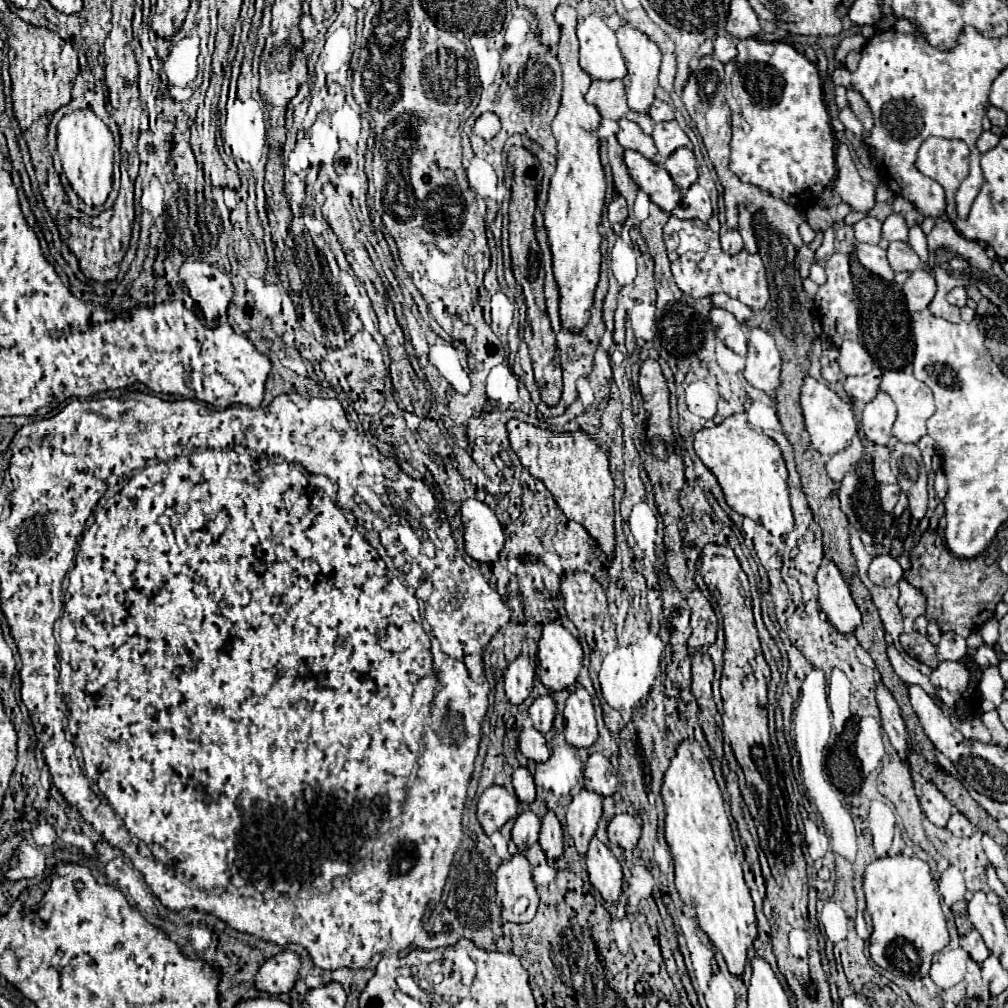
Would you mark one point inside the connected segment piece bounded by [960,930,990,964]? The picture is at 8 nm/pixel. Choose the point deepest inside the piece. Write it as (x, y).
(973, 942)

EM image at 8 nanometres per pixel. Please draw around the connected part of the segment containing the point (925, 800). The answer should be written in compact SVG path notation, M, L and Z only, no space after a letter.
M926 782L920 788L920 806L926 818L936 826L946 826L948 818L952 816L952 804L932 782Z

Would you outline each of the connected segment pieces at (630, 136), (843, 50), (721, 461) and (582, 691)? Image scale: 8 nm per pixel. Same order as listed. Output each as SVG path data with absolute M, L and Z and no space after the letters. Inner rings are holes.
M620 120L618 124L620 124L620 130L618 130L616 138L618 138L618 142L620 142L624 148L636 150L636 152L640 152L644 158L648 158L648 160L652 160L652 158L658 154L654 140L652 140L648 134L644 134L638 124L634 124L634 122L630 122L630 120Z
M858 34L858 36L846 36L842 42L840 42L840 46L838 46L838 50L836 50L836 66L838 68L844 68L844 58L846 58L846 54L850 52L850 50L854 50L854 48L862 48L864 46L864 38Z
M732 414L722 424L696 432L694 450L718 478L726 502L734 512L760 522L772 536L784 536L792 530L788 470L782 450L772 438L756 434L746 422L746 414Z
M576 686L564 708L564 736L568 744L576 748L588 748L598 738L596 718L594 718L594 704L584 686Z

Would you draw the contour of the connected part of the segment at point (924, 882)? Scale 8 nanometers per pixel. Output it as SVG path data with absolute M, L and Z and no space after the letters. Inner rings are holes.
M902 854L878 858L866 866L864 894L866 908L874 922L874 932L870 936L872 960L894 976L912 980L924 978L930 970L934 952L942 950L950 942L946 918L940 908L940 896L930 876L930 862Z

